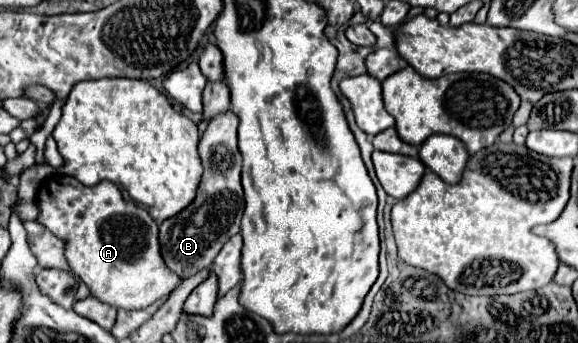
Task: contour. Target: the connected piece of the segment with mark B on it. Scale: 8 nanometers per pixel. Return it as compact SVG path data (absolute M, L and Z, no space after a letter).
M229 109L225 113L215 115L201 141L199 155L203 159L203 179L197 193L197 199L183 209L179 215L165 219L159 227L161 253L171 271L175 271L181 279L209 267L221 247L239 233L241 215L245 209L245 197L241 187L241 153L237 147L237 115Z

